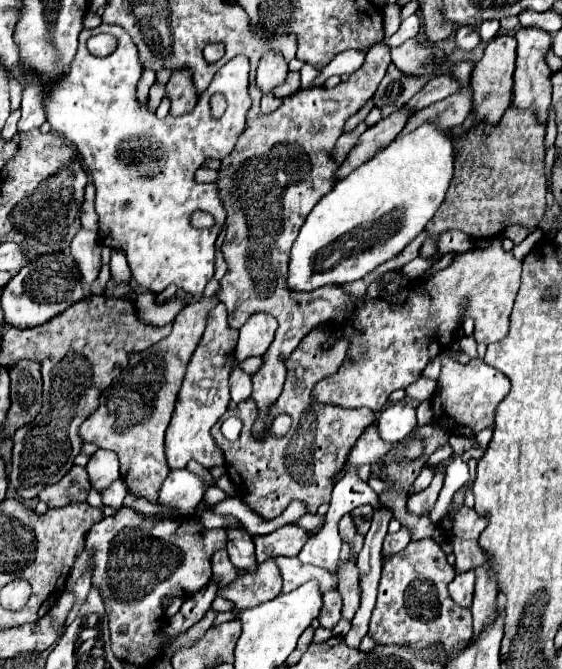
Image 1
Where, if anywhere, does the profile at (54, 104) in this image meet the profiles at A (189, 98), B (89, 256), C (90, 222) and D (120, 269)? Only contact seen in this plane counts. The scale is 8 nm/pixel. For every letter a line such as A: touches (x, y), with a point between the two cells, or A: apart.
A: touches (187, 113)
B: touches (99, 239)
C: touches (94, 205)
D: touches (126, 261)

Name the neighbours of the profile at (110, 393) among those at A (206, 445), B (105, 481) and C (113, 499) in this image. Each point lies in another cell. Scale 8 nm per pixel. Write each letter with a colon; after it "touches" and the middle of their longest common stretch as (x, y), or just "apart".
A: touches (181, 385)
B: touches (117, 458)
C: touches (125, 484)

